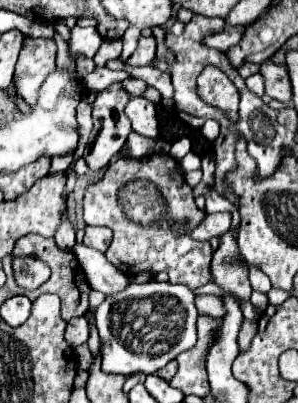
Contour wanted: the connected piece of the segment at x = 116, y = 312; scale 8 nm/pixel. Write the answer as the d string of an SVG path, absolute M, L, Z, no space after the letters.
M130 282L122 294L112 294L96 308L96 328L102 342L102 370L110 374L154 374L180 352L196 344L194 292L170 282Z

